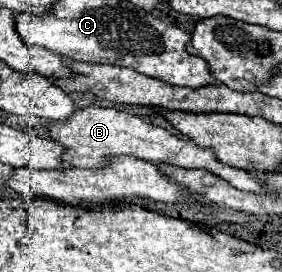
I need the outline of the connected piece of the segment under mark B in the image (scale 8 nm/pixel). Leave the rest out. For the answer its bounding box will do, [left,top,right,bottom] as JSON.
[47,106,263,192]

